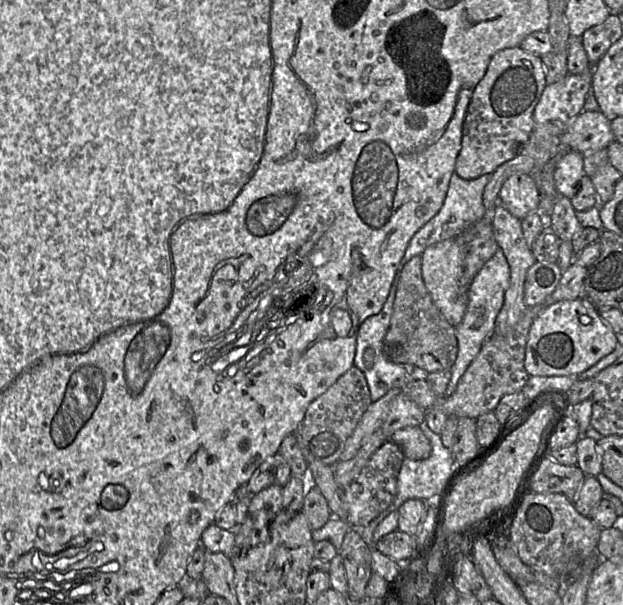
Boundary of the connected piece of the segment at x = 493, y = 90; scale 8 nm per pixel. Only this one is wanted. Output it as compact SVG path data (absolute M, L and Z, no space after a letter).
M520 47L498 51L476 85L467 108L461 147L454 172L471 180L492 174L501 164L521 153L534 127L533 111L546 87L541 57Z

